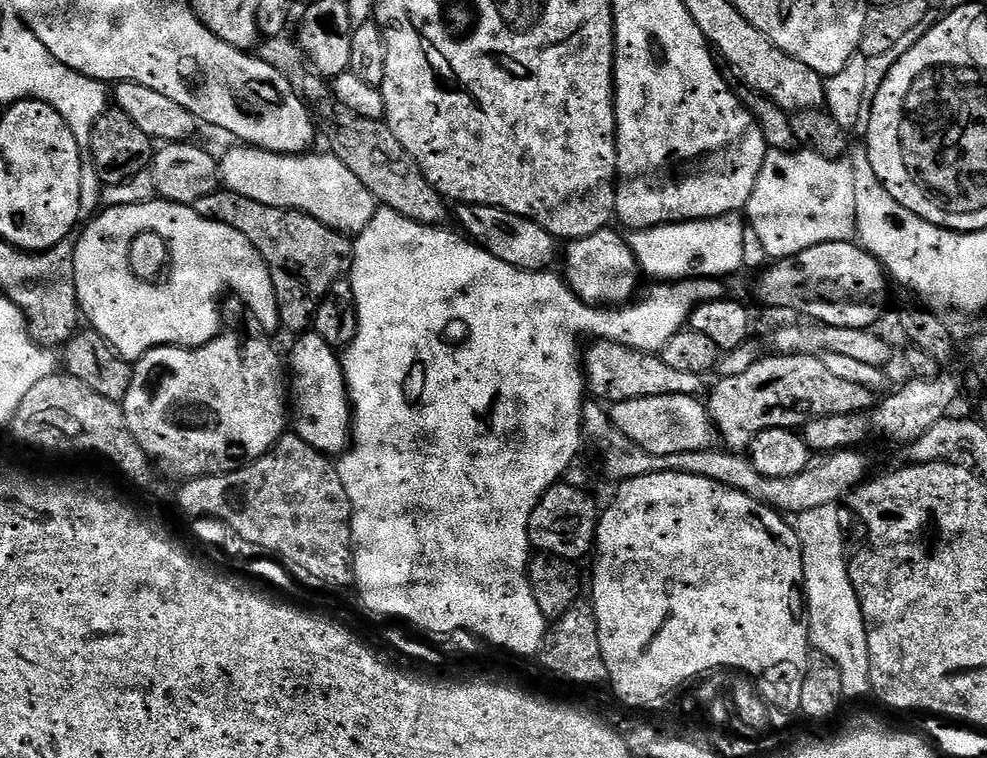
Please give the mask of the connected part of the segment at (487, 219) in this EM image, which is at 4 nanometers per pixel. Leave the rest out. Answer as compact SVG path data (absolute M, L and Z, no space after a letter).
M481 204L459 205L459 207L455 209L454 216L460 219L461 226L459 225L459 227L463 229L475 243L485 248L490 254L494 254L494 258L502 258L502 262L506 262L518 270L526 270L527 272L547 272L553 267L552 263L554 263L555 260L557 263L557 237L551 236L542 226L538 226L538 222L534 222L530 218L522 218L518 214L510 214L501 208L491 208L490 206L482 206Z

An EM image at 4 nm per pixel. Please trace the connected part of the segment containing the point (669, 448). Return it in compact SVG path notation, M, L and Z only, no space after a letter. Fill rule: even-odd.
M662 394L654 398L634 398L611 405L613 426L652 455L701 452L713 447L714 425L703 399L686 394Z

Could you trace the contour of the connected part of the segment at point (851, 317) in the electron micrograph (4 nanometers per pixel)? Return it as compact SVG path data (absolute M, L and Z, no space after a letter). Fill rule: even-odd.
M846 240L810 246L810 250L802 250L802 254L787 256L785 260L775 261L771 266L765 267L762 275L760 296L770 307L793 308L794 311L809 316L812 322L829 324L835 328L871 329L872 323L880 316L880 308L872 299L886 295L888 284L890 285L882 265L869 252L865 252L859 243Z

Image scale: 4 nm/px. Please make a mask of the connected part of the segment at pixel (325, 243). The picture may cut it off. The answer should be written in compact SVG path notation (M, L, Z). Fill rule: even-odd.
M217 190L206 194L206 198L198 198L194 207L202 218L222 222L238 230L238 234L242 234L242 238L258 250L274 282L274 294L280 307L280 328L283 331L291 334L309 331L313 327L318 306L322 298L326 298L330 286L345 279L352 271L353 241L345 233L335 232L304 212L262 206L262 202L254 202L254 198L242 198L242 194L227 190Z

